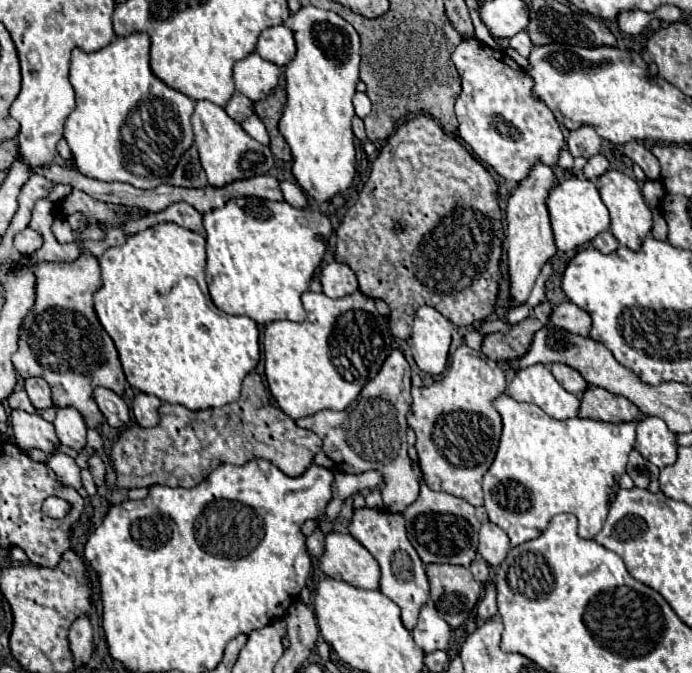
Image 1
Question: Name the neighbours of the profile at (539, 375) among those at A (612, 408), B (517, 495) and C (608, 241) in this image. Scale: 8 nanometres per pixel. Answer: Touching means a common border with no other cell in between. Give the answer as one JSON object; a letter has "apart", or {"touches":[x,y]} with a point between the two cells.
{"A":{"touches":[580,405]},"B":{"touches":[539,407]},"C":"apart"}

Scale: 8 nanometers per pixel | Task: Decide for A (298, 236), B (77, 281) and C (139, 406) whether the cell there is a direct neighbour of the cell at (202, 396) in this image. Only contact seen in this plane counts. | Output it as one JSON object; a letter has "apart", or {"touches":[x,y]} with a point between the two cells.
{"A":{"touches":[209,292]},"B":{"touches":[104,328]},"C":{"touches":[150,394]}}

